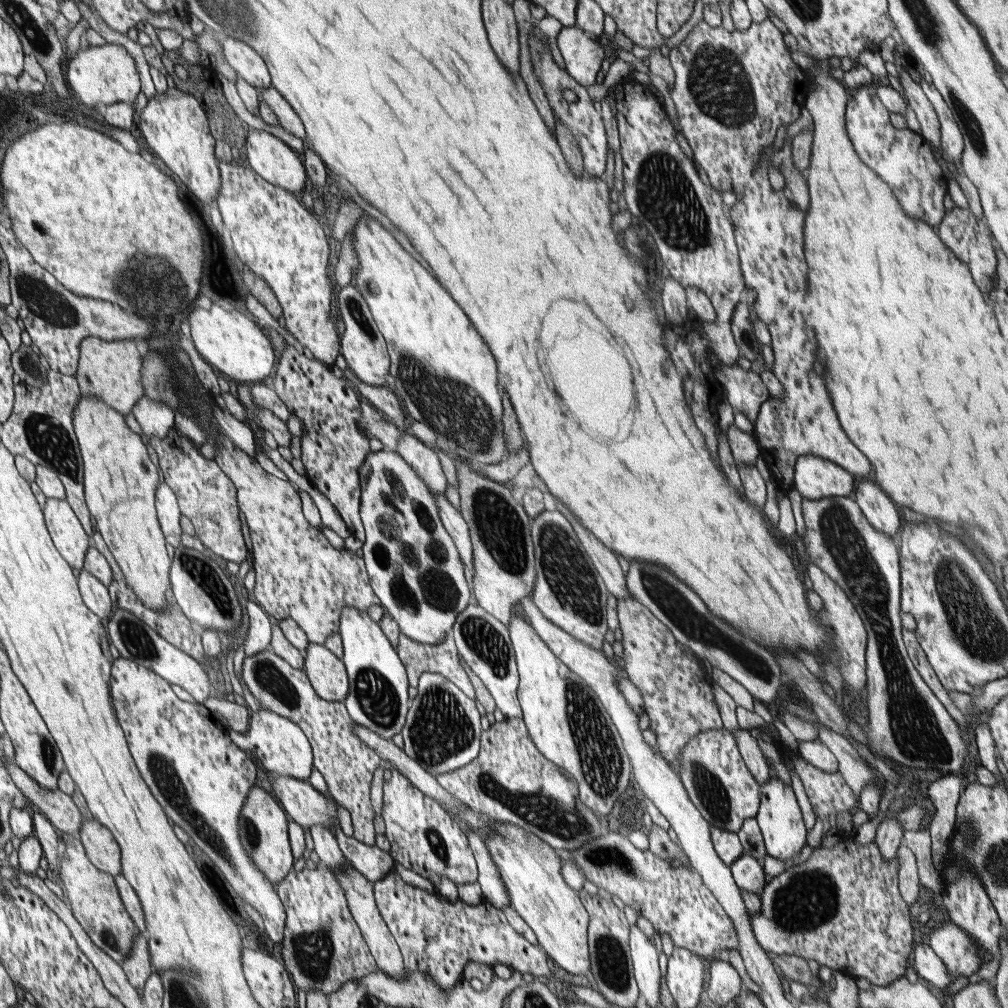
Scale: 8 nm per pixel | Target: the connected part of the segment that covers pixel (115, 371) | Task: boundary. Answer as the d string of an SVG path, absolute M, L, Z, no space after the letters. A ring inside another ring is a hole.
M87 336L79 346L79 366L73 378L77 380L77 388L81 390L81 398L95 398L99 402L109 404L119 414L129 414L131 408L141 394L141 386L137 380L139 374L139 352L133 340L101 340L95 336Z

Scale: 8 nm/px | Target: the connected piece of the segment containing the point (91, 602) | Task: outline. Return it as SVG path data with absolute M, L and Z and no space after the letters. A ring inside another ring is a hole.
M79 570L79 588L81 588L81 596L83 602L89 610L93 610L97 616L101 616L103 620L111 616L113 612L113 600L109 598L109 590L105 584L101 584L93 574L89 574L87 570Z

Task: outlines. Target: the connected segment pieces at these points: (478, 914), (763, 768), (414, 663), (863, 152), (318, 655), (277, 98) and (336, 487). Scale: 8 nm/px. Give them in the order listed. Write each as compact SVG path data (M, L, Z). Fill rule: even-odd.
M391 870L383 880L373 882L373 892L379 914L399 944L405 968L429 974L437 984L441 984L441 988L455 986L463 978L463 968L469 962L487 964L489 968L505 964L511 970L521 974L527 972L537 980L543 980L549 974L543 948L529 944L521 934L513 932L501 910L483 896L475 906L467 906L459 898L449 902L437 892L427 892L409 882L401 882L395 870Z
M735 728L731 732L733 740L735 740L735 746L737 746L737 752L745 764L745 768L749 770L749 774L759 782L759 786L769 778L771 774L771 768L769 768L769 762L765 760L765 756L761 754L757 742L755 742L755 736L753 732L747 732L745 728Z
M399 634L399 644L395 650L407 672L409 700L413 696L417 696L417 682L423 672L437 672L437 674L445 676L447 680L457 684L457 688L461 688L461 692L465 692L465 696L475 700L471 682L457 658L459 650L457 650L455 640L451 638L451 634L447 634L445 642L439 646L419 644L419 642L407 638L405 634Z
M871 84L849 92L849 100L845 104L845 130L859 160L869 166L883 182L887 182L905 214L937 228L945 216L941 202L943 194L947 192L947 182L941 178L941 168L931 158L925 138L907 128L893 128L889 122L889 110L881 104L877 90ZM937 178L941 178L943 184L937 184Z
M309 642L301 670L307 674L317 696L327 702L343 702L347 698L349 676L345 676L341 658L337 658L329 648Z
M265 86L265 88L257 88L259 92L259 98L269 104L269 108L277 114L277 120L279 124L293 136L297 138L307 138L305 136L305 126L301 122L301 118L293 112L293 108L289 106L289 102L273 88L273 86Z
M287 346L279 356L277 376L269 384L275 396L303 422L301 462L305 466L305 476L335 506L351 536L363 544L365 528L361 528L357 516L357 506L361 506L357 468L369 454L373 454L373 448L369 448L369 438L357 428L361 418L359 400L343 380L331 376L331 372L317 360L305 358L301 350Z

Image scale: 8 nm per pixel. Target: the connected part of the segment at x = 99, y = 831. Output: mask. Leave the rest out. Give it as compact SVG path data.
M81 820L79 832L75 838L81 840L85 854L97 866L97 870L113 876L121 872L121 848L109 828L99 824L97 820Z

